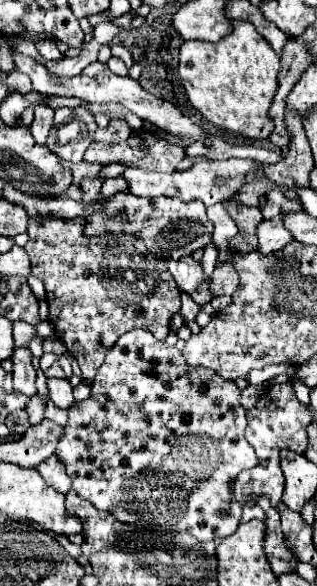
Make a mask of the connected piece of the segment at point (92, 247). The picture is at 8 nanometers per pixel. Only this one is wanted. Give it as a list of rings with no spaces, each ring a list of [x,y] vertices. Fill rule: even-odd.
[[[35,215],[29,219],[29,243],[25,251],[31,261],[31,275],[39,277],[47,289],[49,321],[53,323],[55,335],[63,341],[67,351],[77,359],[81,367],[81,379],[93,381],[105,353],[115,345],[115,341],[129,329],[147,329],[157,339],[165,339],[171,333],[171,317],[179,313],[181,291],[165,267],[165,259],[149,255],[141,239],[129,233],[105,233],[97,237],[87,237],[83,233],[87,221],[81,219],[57,219]]]

